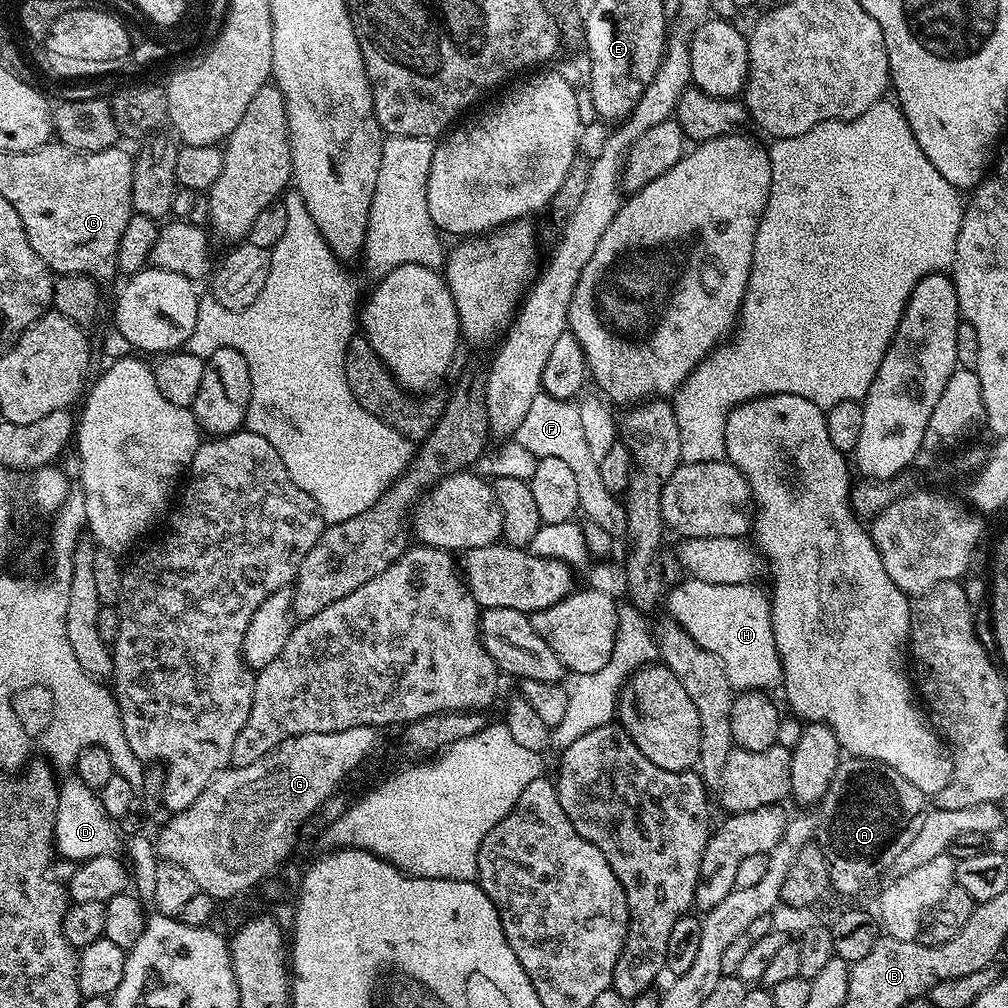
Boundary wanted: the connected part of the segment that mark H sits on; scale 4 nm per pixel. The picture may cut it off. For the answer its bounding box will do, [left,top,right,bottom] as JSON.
[666,578,784,690]

